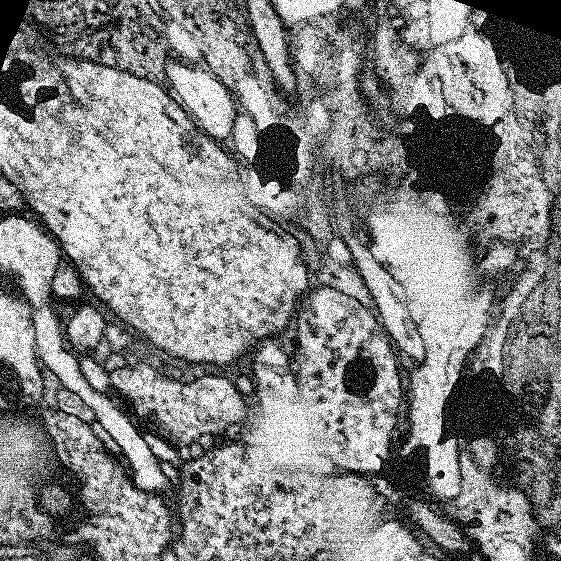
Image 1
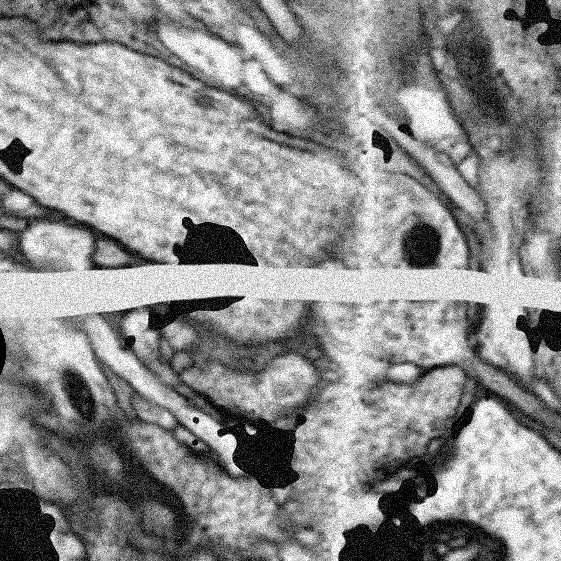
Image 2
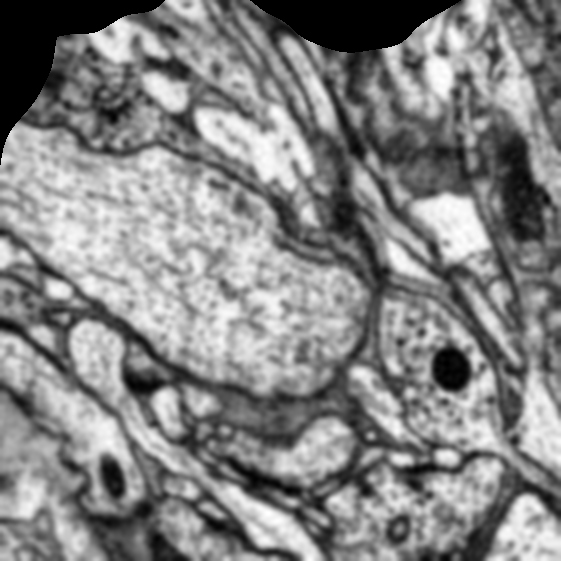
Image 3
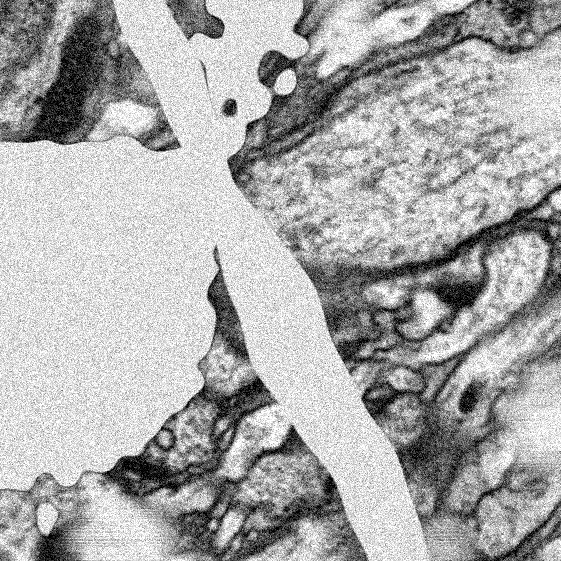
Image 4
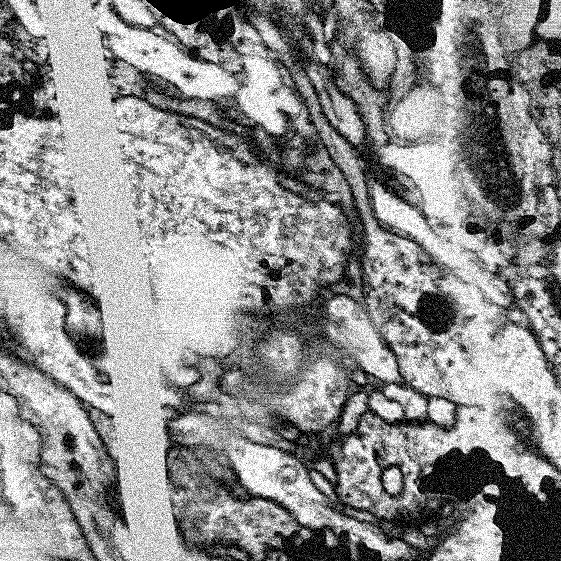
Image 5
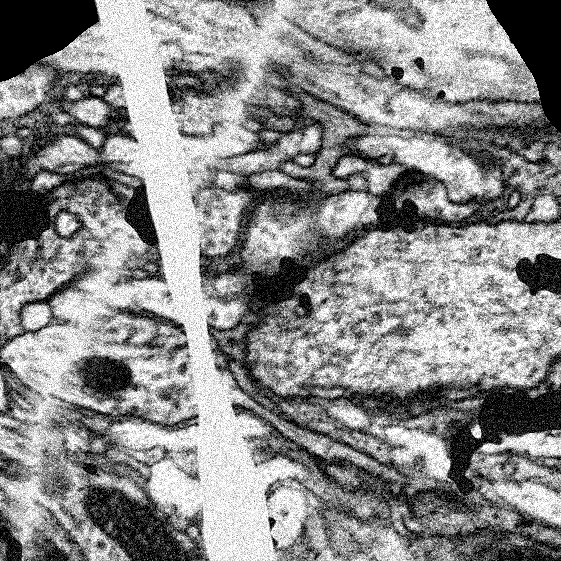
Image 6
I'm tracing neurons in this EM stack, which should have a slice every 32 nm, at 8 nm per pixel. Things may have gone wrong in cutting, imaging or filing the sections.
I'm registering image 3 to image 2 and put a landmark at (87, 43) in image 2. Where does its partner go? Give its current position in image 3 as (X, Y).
(128, 150)

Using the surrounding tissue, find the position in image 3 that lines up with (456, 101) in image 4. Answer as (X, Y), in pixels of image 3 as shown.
(174, 216)

